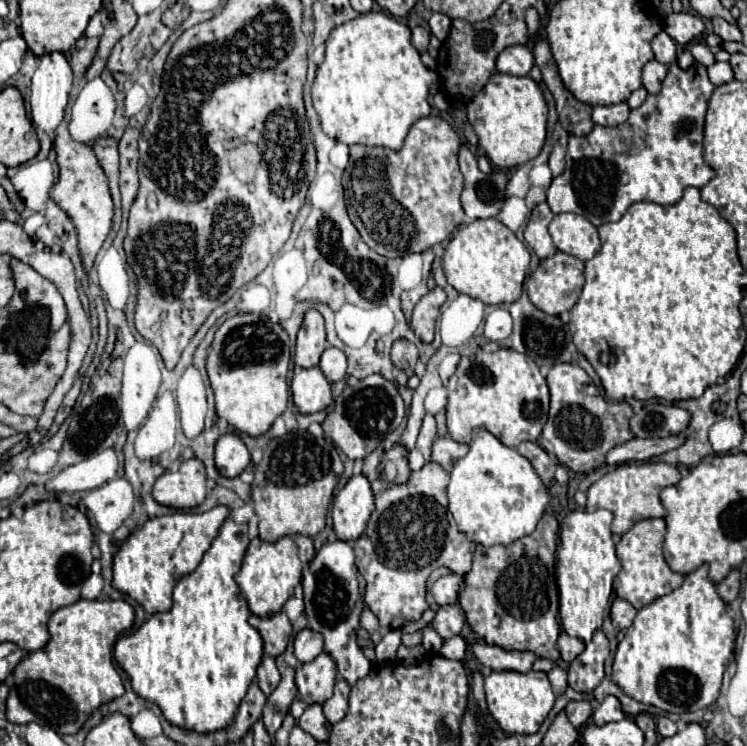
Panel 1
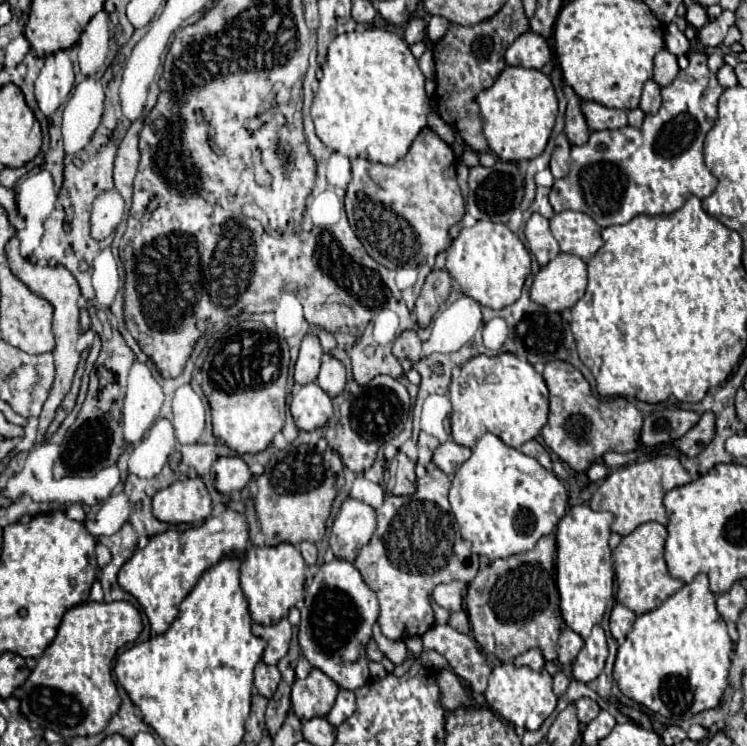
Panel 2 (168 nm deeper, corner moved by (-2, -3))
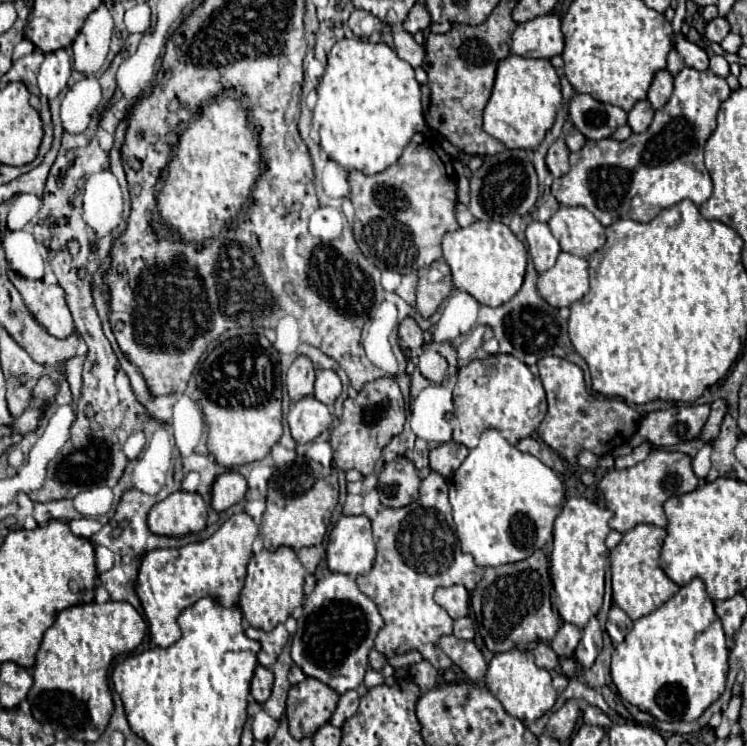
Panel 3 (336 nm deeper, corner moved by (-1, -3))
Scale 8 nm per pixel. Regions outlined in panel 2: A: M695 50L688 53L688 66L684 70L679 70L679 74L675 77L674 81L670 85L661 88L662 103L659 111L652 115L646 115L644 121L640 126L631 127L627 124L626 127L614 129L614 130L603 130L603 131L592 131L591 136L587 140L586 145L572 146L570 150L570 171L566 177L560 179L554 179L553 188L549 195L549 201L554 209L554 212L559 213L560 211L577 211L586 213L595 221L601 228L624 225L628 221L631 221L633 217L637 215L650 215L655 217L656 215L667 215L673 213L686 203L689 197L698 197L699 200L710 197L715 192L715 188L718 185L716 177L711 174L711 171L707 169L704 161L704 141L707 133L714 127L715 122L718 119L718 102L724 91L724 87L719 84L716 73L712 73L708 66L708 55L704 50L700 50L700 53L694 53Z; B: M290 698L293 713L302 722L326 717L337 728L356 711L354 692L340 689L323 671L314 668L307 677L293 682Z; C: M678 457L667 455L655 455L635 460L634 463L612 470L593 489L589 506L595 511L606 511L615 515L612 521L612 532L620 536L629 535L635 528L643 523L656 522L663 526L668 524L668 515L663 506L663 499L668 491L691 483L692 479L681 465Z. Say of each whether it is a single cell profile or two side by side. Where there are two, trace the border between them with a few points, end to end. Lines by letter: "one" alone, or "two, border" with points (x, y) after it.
A: one
B: two, border (340, 689), (334, 703), (326, 716)
C: one

